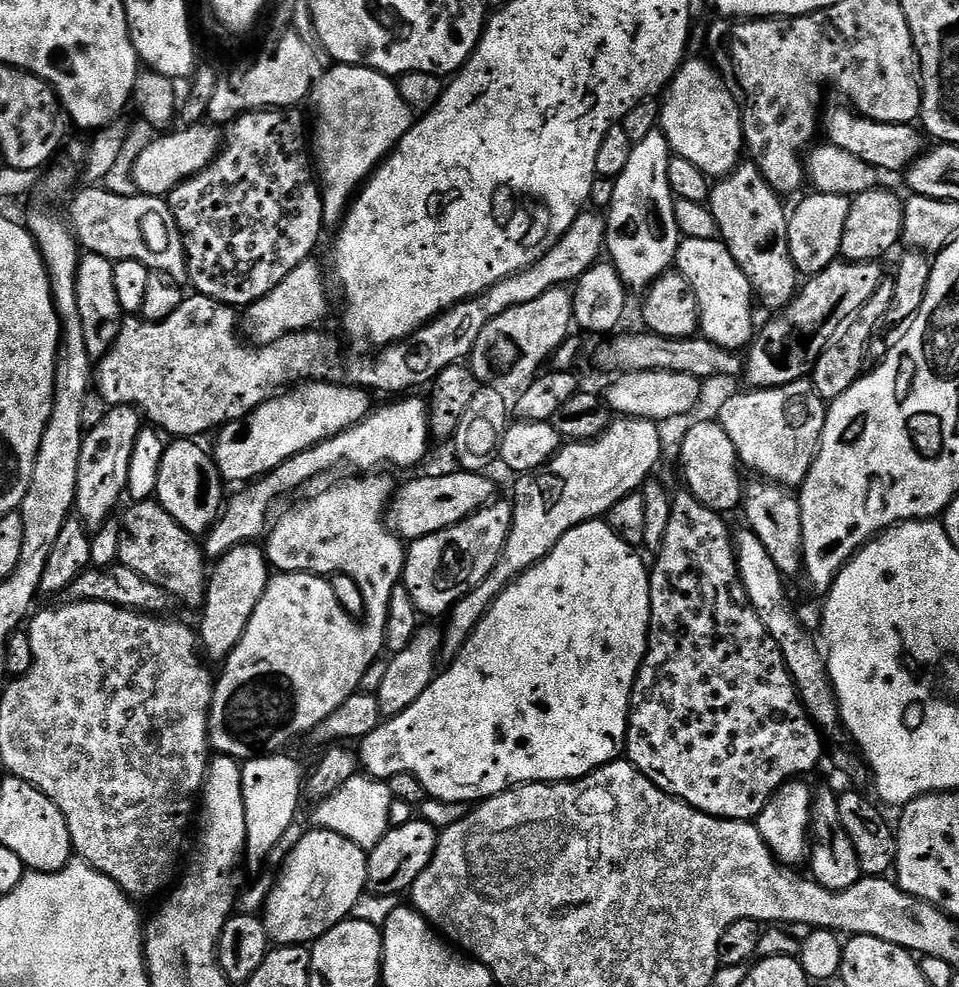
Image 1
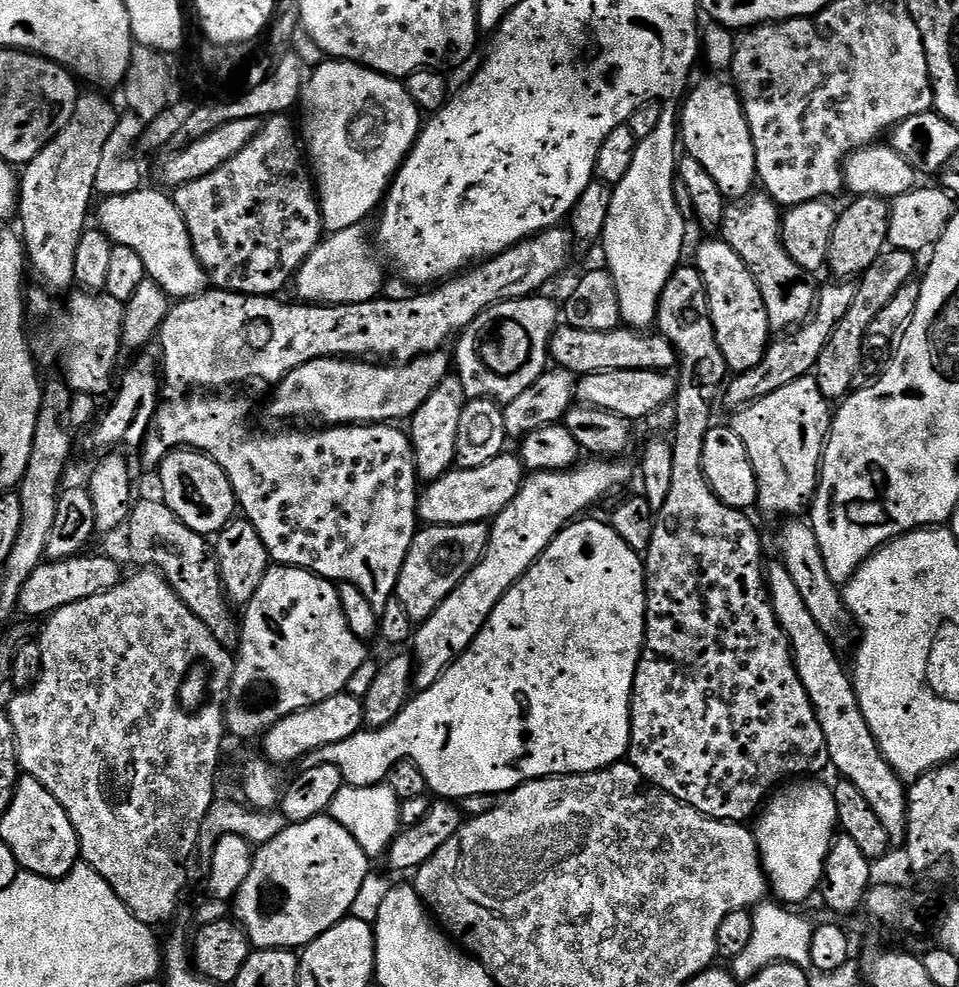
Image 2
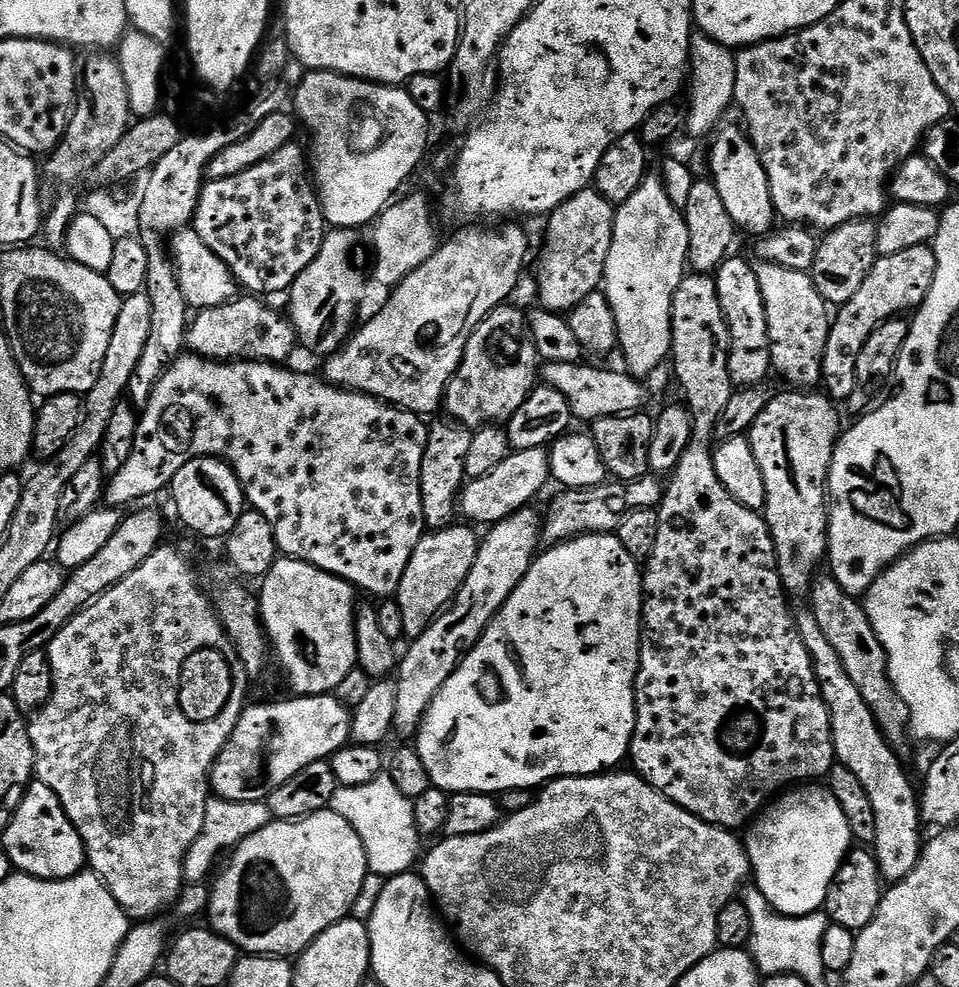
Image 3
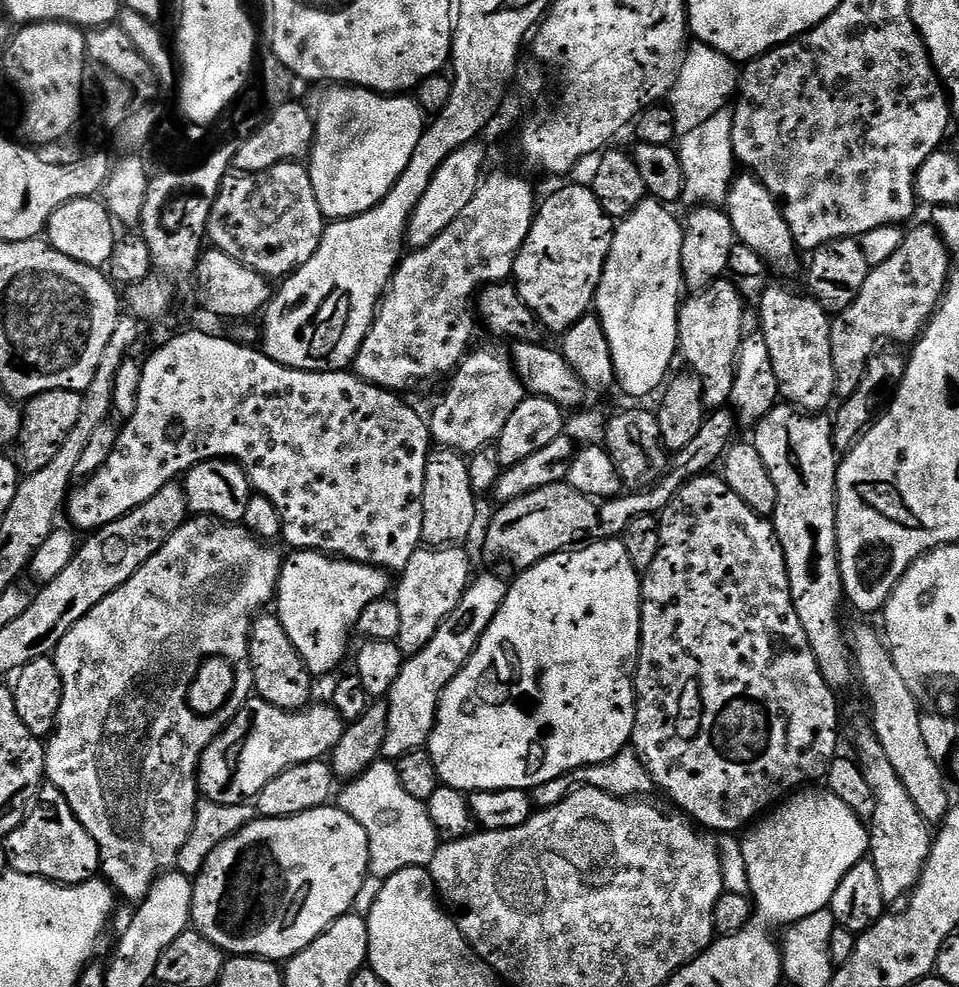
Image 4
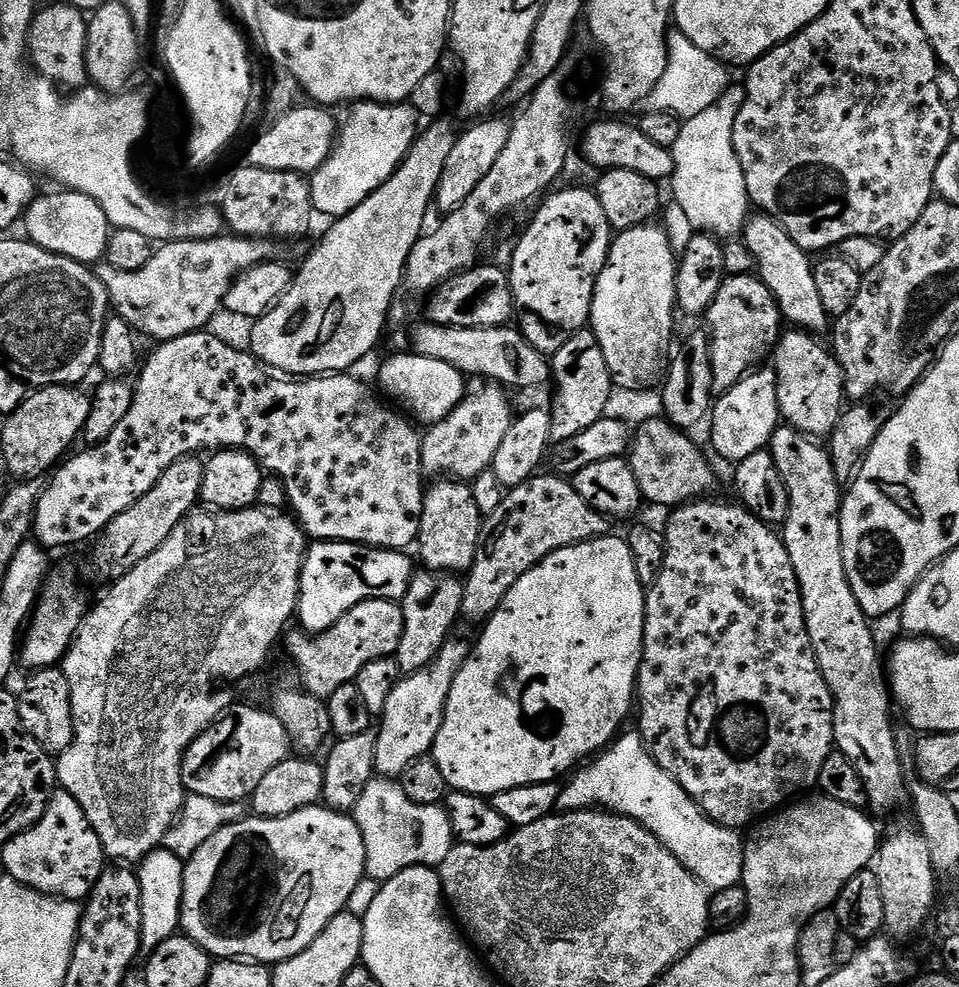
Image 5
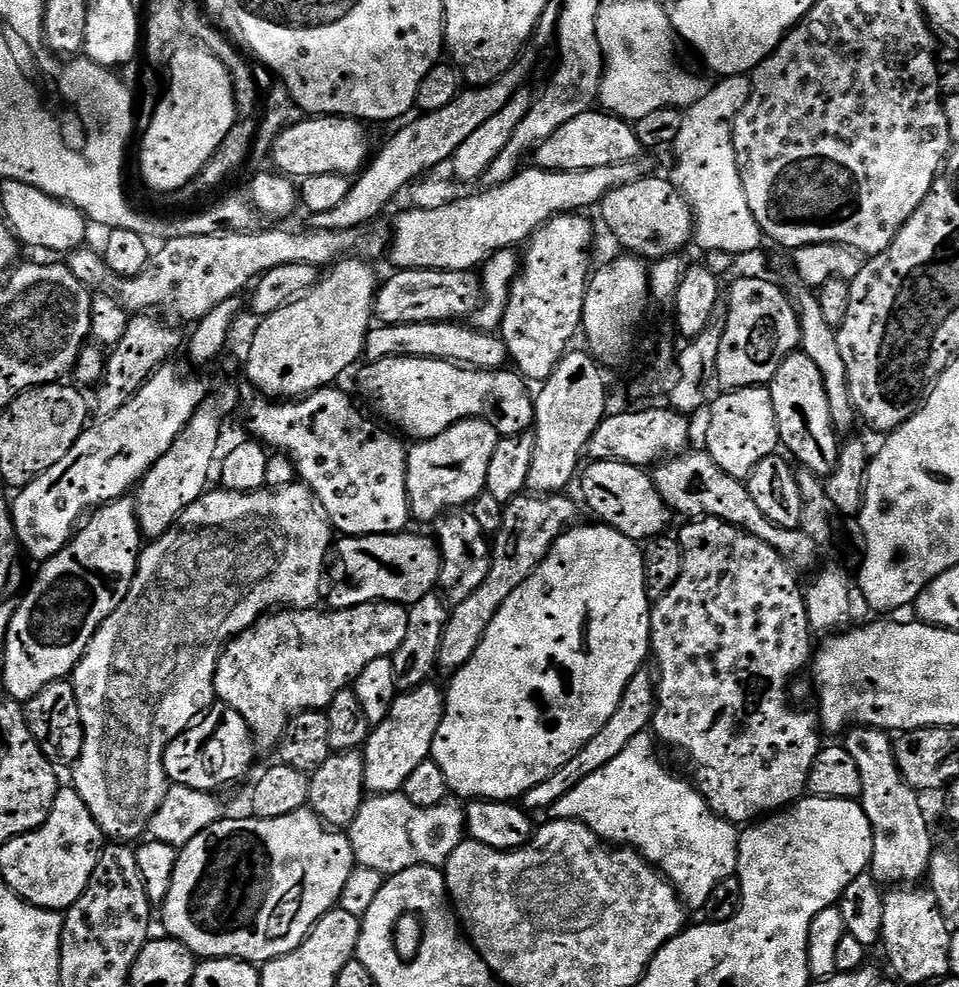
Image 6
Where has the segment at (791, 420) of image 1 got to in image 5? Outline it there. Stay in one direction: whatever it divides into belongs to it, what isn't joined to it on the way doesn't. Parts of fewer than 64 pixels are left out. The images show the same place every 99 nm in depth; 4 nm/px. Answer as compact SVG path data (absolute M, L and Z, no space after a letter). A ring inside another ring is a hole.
M781 426L772 435L770 451L786 482L786 494L790 498L788 517L782 525L782 539L794 562L794 574L802 594L804 621L810 634L812 649L826 686L832 692L832 725L835 751L846 754L854 762L854 770L862 778L868 795L868 808L873 813L888 812L891 808L905 807L910 796L910 784L904 781L904 764L900 761L900 746L896 742L896 732L892 729L892 712L890 707L890 689L886 683L886 672L882 667L882 656L876 653L876 640L872 637L870 617L858 606L854 590L846 578L846 566L842 558L842 530L840 529L840 506L842 503L842 484L834 474L832 460L827 447L820 448L815 439L805 436L797 428Z

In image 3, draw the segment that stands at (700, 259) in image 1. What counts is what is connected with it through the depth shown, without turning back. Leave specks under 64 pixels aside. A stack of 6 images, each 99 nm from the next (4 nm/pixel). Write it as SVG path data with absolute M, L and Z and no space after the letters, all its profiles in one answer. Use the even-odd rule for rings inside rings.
M736 254L729 255L723 260L720 267L714 273L716 282L716 297L722 306L724 320L728 323L728 369L733 385L736 386L760 386L773 371L772 355L770 354L770 338L766 326L766 306L762 302L762 290L758 290L758 278L755 267L747 264L742 257Z

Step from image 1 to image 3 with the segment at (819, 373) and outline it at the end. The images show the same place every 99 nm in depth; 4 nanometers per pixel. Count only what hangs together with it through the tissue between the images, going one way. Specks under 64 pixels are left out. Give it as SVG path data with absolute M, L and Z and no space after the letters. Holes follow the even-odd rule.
M927 244L910 246L910 250L902 250L898 254L880 256L870 270L870 274L866 274L866 282L862 282L861 288L854 293L854 298L850 298L850 302L839 305L837 312L840 313L837 316L835 313L832 320L832 329L828 331L826 350L822 358L822 388L829 400L847 402L856 385L856 363L862 346L866 346L866 338L870 338L870 334L883 320L891 320L919 308L920 303L924 301L930 286L934 282L935 269L936 254Z

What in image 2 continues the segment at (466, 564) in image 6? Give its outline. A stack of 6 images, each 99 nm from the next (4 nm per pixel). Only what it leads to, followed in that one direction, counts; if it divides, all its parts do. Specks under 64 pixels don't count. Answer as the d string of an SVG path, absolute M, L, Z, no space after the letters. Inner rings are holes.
M449 374L442 382L438 382L430 398L426 398L426 402L422 402L422 406L418 406L418 410L410 418L416 475L421 481L431 482L453 471L458 450L459 419L462 418L465 405L466 397L459 376Z

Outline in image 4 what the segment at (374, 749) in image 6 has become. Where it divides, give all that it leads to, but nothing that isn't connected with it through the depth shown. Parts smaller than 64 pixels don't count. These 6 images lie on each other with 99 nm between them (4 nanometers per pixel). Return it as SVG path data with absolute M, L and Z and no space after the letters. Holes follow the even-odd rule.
M492 572L479 576L469 583L462 602L454 606L450 618L446 618L442 626L438 626L438 634L430 638L430 642L417 656L405 659L402 674L398 674L398 682L394 682L394 686L388 691L388 721L383 755L389 761L395 762L401 756L421 751L427 745L436 725L438 706L446 686L450 686L453 678L464 669L482 634L486 634L490 622L494 622L494 614L498 614L506 598L510 587L507 579L504 581Z

